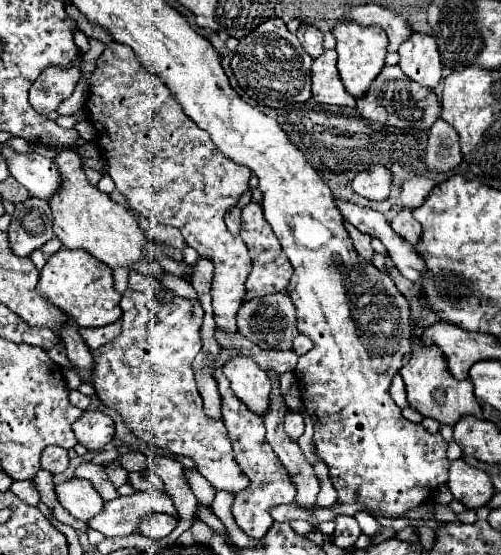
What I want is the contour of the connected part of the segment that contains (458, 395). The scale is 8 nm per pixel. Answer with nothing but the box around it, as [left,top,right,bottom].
[398,325,482,425]

